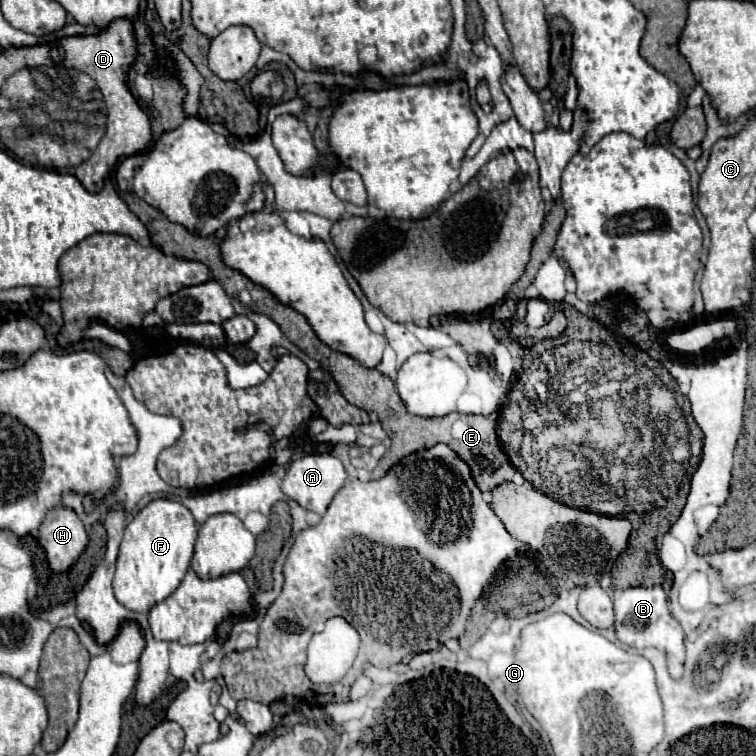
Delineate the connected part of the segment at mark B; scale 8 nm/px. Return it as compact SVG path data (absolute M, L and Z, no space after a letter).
M662 586L618 590L614 594L614 614L616 614L616 636L620 642L636 646L636 648L652 646L652 648L664 650L670 676L674 680L682 678L684 658L686 658L684 630L682 630L680 622L670 614L668 598L666 598L666 592L662 590Z

